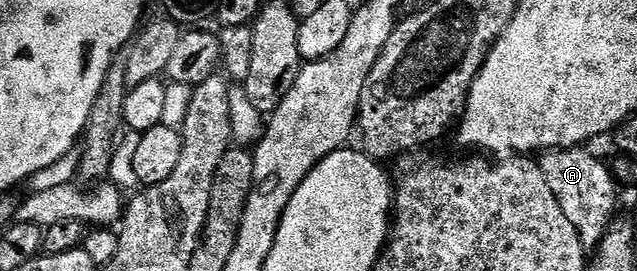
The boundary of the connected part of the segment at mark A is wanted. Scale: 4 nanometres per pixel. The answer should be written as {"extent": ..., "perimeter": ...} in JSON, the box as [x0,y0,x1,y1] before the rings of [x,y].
{"extent":[538,146,616,250],"perimeter":[[[582,146],[555,149],[543,153],[538,161],[561,210],[580,234],[581,244],[588,250],[594,250],[615,217],[616,184],[611,172],[588,151],[590,150]]]}

